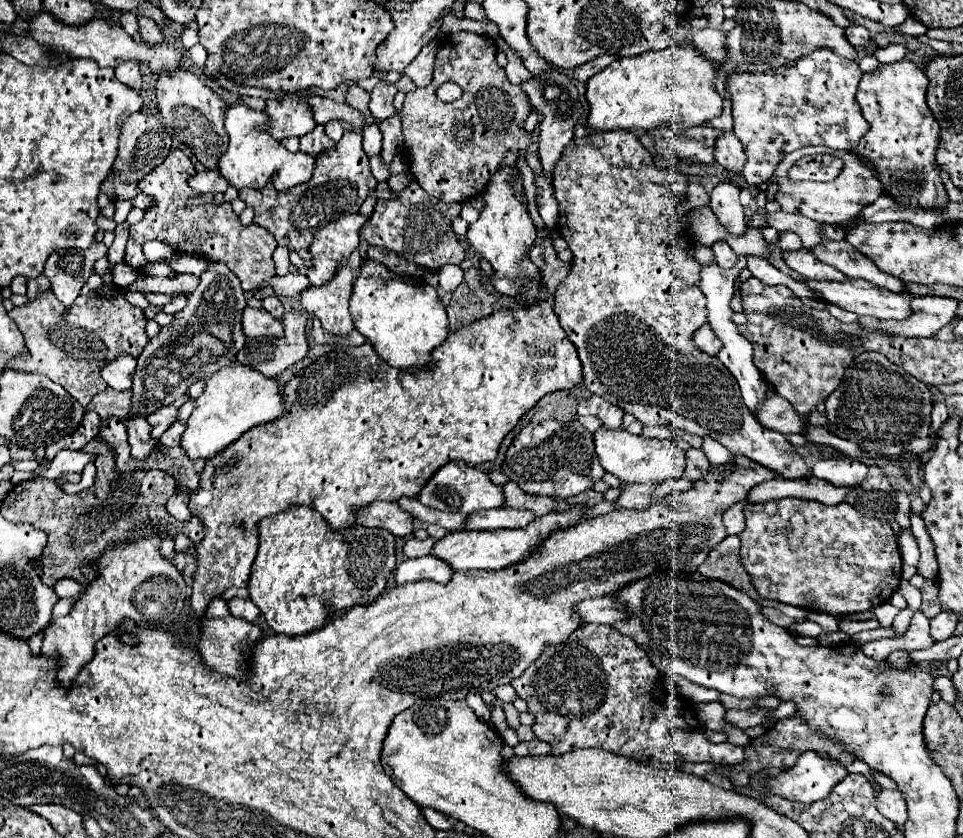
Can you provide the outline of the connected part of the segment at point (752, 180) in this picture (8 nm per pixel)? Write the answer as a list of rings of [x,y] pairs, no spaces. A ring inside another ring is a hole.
[[[816,49],[808,57],[770,73],[732,73],[726,91],[732,95],[734,135],[742,141],[748,157],[742,171],[748,185],[768,181],[784,155],[804,145],[854,151],[868,131],[868,121],[864,121],[856,101],[860,79],[858,63],[830,49]]]

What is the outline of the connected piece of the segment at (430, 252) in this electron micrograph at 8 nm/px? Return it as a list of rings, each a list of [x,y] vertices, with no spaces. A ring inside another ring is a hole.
[[[416,181],[396,195],[396,199],[378,199],[374,213],[368,217],[362,237],[370,245],[386,247],[408,259],[410,263],[440,269],[446,263],[460,265],[464,261],[464,249],[452,231],[452,221],[460,215],[460,203],[444,203],[428,195]]]

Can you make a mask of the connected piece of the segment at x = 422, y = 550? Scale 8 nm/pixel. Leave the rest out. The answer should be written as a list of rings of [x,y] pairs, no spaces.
[[[408,539],[406,545],[404,545],[404,553],[406,557],[422,557],[422,555],[430,555],[432,553],[432,545],[434,545],[434,539],[426,539],[426,541],[418,541],[418,539]]]

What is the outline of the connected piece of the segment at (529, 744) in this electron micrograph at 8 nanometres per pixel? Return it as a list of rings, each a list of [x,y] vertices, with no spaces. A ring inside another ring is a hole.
[[[532,739],[532,741],[520,741],[514,747],[514,753],[516,755],[548,755],[550,749],[548,749],[548,745],[544,745],[544,741]]]

